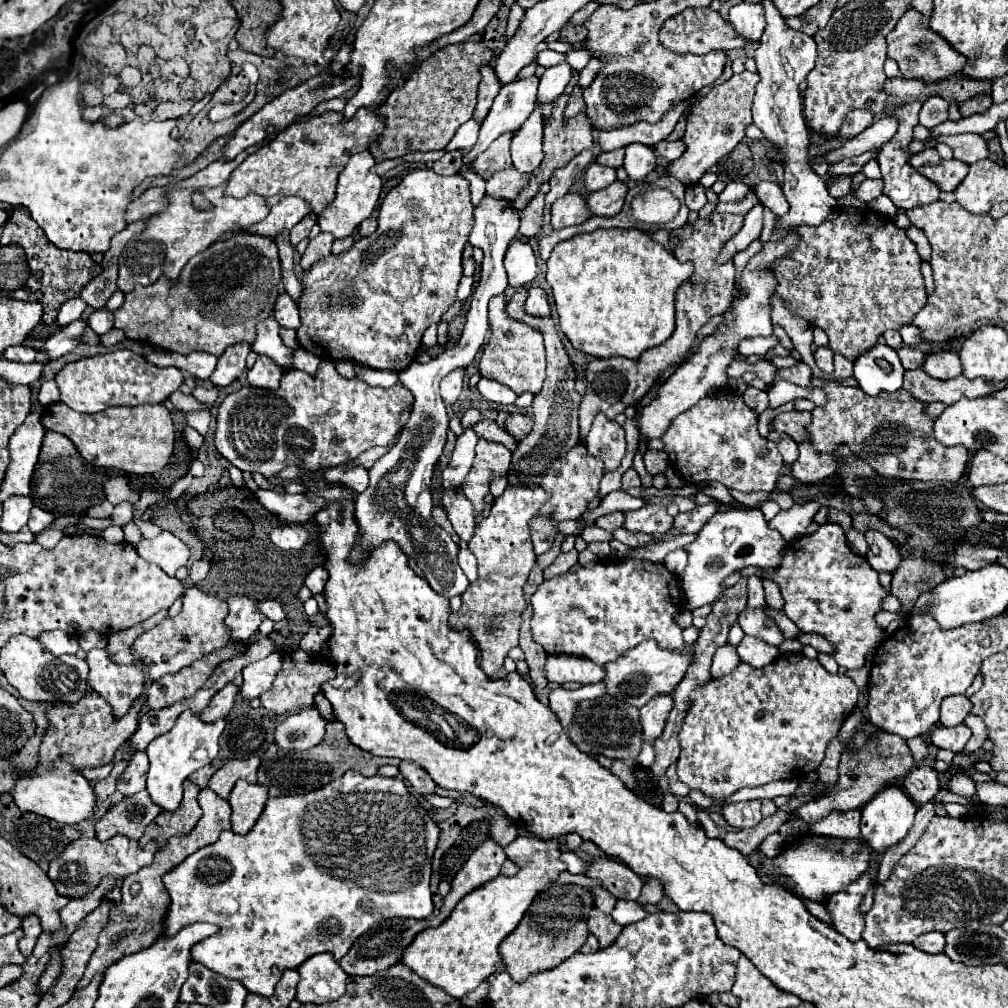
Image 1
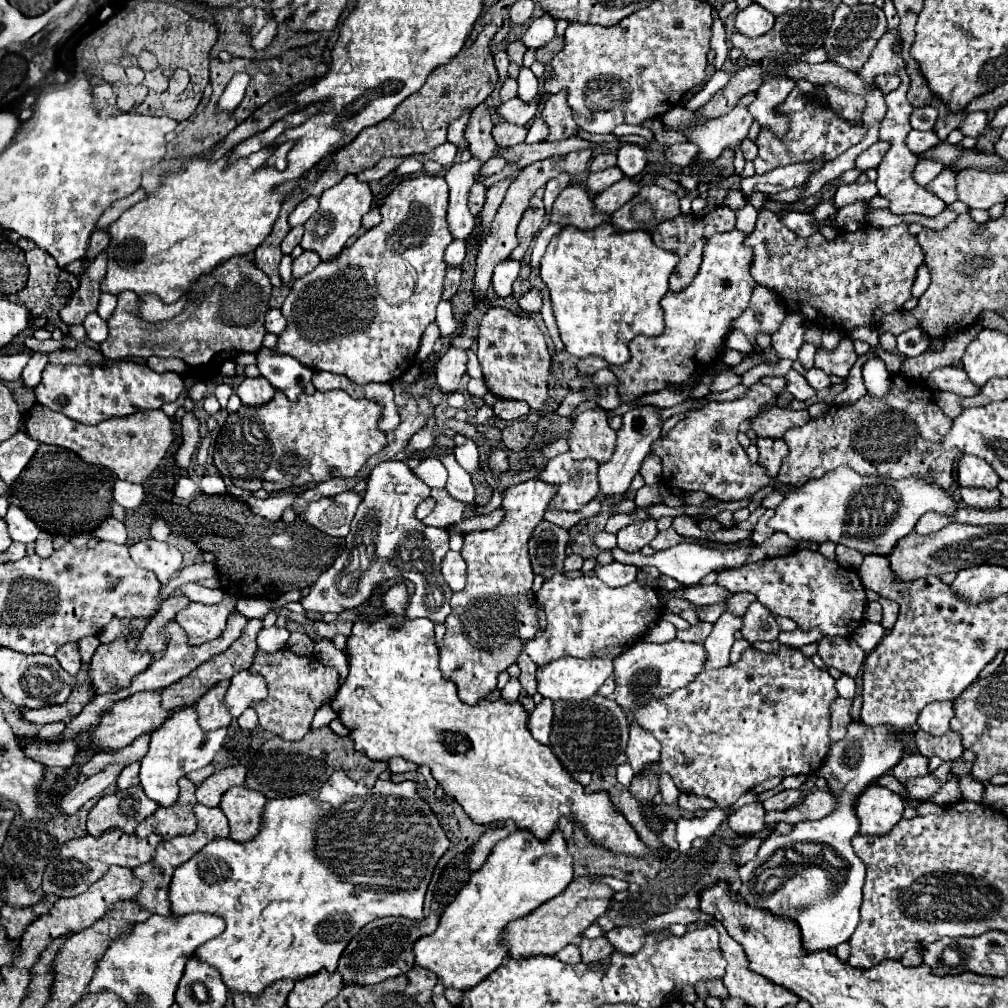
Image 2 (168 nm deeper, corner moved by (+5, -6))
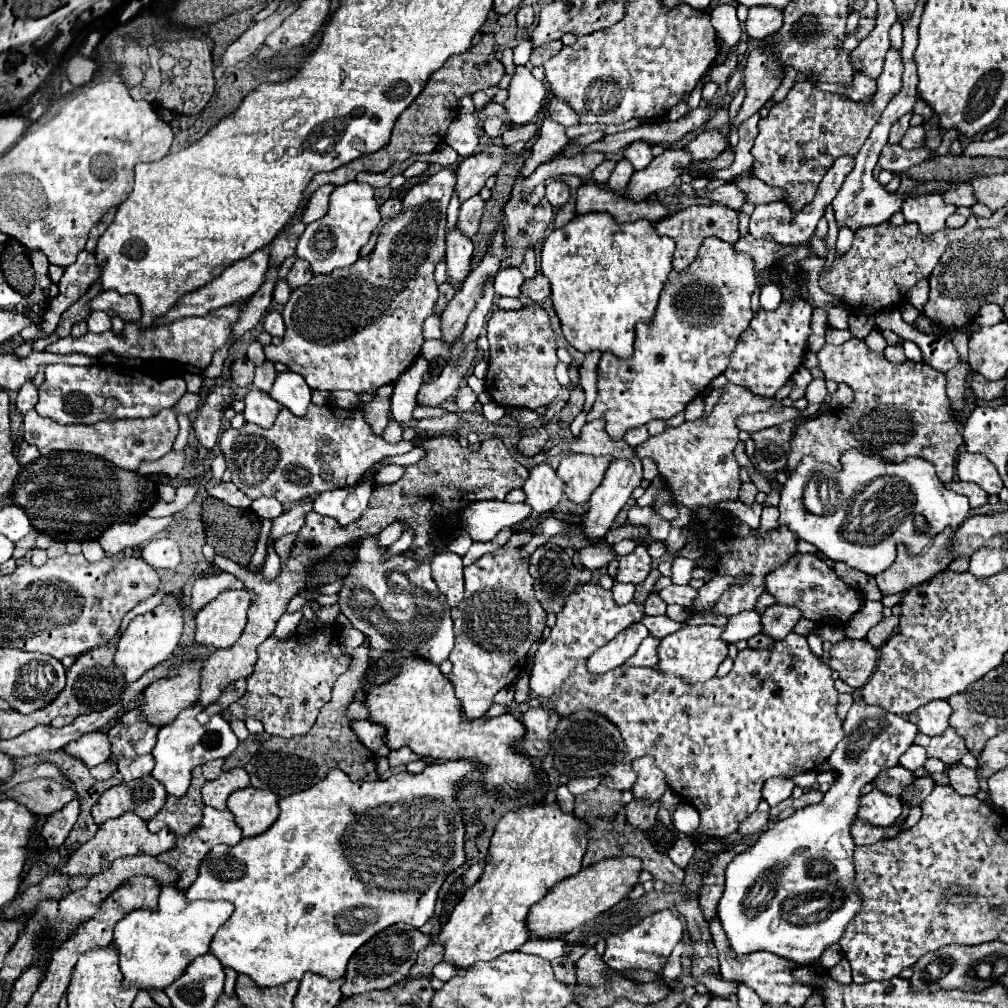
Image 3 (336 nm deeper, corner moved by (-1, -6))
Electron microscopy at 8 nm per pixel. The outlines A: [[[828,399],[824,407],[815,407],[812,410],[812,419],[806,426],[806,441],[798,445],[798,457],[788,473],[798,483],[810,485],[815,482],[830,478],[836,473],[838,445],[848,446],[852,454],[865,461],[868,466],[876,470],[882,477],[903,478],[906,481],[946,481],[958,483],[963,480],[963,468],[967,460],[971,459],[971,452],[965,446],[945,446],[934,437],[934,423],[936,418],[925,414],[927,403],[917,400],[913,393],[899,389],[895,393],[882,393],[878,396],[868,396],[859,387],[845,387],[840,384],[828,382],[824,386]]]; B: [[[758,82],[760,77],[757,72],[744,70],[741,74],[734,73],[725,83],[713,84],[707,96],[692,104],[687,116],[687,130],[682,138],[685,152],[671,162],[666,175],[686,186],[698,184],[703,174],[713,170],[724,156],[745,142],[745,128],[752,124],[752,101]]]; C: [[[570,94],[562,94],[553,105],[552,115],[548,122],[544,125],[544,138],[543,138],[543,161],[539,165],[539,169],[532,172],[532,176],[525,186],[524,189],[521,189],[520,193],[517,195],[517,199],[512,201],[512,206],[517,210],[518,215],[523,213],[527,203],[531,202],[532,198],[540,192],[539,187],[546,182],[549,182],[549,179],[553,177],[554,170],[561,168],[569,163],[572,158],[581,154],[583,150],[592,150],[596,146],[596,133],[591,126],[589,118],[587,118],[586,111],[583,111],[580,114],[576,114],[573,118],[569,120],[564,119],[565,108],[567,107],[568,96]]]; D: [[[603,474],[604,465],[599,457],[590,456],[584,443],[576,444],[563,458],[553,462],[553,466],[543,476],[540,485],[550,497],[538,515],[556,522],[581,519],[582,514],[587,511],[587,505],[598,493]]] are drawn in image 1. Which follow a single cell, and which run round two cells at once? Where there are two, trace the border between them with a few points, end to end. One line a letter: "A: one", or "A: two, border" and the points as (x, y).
A: one
B: one
C: one
D: one

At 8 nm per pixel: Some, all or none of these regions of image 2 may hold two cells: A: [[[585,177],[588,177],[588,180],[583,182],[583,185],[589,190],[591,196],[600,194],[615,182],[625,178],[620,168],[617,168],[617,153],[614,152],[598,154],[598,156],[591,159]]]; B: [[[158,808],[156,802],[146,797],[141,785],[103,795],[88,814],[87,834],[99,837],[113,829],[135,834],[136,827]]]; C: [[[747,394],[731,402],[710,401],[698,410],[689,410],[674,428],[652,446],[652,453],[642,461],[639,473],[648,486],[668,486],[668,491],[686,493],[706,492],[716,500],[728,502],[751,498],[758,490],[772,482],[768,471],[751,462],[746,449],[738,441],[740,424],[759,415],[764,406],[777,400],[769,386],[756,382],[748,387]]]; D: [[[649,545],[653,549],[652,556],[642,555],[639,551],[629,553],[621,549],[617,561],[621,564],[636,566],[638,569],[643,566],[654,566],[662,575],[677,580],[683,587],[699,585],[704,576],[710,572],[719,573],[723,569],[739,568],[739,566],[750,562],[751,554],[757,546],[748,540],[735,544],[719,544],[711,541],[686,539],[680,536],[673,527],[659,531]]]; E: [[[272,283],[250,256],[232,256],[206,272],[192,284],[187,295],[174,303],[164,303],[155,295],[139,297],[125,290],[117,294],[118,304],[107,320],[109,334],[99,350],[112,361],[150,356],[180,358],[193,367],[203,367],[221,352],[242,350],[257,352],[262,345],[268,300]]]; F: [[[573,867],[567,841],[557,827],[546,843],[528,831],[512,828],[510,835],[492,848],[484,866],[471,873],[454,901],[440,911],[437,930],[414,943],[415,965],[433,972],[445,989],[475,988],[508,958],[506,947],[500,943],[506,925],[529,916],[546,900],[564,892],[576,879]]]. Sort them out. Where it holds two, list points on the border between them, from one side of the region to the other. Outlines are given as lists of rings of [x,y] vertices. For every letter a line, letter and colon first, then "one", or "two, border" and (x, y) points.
A: two, border (616, 166), (613, 165), (599, 171), (588, 172)
B: one
C: two, border (651, 453), (655, 453), (661, 460), (660, 485)
D: two, border (685, 539), (682, 539), (676, 545), (653, 551)
E: two, border (187, 295), (185, 305), (179, 313), (160, 321), (148, 321), (139, 314), (140, 297)
F: one

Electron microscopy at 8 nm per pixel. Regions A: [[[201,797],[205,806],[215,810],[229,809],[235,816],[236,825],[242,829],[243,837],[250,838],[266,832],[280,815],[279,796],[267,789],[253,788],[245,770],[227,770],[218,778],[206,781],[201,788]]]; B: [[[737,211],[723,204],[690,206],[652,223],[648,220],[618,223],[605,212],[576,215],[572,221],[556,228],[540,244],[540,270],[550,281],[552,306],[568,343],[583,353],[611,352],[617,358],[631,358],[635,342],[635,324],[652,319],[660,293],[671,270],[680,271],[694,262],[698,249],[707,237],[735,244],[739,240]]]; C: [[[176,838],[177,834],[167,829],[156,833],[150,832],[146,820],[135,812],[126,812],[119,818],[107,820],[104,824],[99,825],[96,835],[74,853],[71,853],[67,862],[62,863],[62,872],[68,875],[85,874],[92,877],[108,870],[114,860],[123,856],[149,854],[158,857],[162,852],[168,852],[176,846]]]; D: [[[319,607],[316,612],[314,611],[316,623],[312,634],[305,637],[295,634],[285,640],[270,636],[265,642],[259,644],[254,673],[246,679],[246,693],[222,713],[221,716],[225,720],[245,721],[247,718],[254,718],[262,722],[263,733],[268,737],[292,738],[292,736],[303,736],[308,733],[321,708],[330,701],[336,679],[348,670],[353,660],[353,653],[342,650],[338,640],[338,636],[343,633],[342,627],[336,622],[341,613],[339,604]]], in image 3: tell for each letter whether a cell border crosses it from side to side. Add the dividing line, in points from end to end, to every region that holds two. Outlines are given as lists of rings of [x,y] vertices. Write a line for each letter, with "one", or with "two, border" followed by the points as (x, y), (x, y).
A: two, border (250, 785), (236, 789), (227, 798), (227, 808)
B: two, border (655, 223), (655, 230), (660, 235), (668, 236), (674, 242), (671, 262), (673, 269)
C: one
D: one

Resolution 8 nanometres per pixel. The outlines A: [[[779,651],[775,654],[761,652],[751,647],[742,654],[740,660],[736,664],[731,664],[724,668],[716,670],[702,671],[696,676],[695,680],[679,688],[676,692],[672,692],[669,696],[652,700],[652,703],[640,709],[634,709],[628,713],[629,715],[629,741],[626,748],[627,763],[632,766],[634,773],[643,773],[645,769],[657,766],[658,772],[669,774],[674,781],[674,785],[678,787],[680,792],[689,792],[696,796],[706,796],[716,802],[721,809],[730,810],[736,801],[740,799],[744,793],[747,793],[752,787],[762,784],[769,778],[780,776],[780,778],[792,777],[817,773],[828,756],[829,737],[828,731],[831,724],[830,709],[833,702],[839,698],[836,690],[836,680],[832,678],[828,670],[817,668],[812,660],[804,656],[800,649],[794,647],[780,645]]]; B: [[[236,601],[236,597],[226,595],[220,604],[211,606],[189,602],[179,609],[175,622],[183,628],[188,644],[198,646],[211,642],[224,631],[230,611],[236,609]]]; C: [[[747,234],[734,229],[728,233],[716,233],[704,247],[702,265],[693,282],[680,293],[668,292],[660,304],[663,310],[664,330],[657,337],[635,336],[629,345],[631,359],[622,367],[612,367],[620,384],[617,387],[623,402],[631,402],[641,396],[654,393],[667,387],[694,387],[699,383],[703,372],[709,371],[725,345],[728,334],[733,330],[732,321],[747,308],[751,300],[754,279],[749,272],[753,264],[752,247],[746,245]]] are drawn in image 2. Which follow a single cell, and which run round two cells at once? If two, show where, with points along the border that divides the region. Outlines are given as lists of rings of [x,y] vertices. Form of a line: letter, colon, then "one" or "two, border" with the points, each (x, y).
A: two, border (630, 720), (636, 720), (659, 742), (660, 753), (657, 766)
B: one
C: one

